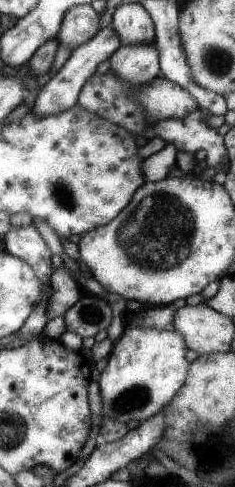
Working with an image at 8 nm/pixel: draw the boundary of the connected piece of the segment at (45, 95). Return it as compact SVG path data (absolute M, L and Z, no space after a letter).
M108 25L98 29L87 42L81 43L75 47L68 56L68 59L62 64L62 67L40 87L38 93L35 95L30 111L35 116L49 116L60 113L65 109L70 109L76 102L82 85L95 71L96 66L101 61L109 59L110 55L120 45L119 37L115 31Z

